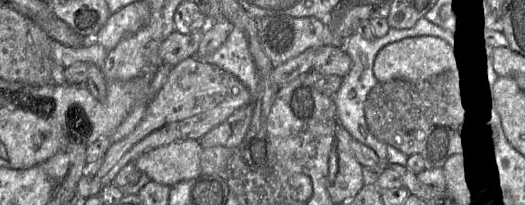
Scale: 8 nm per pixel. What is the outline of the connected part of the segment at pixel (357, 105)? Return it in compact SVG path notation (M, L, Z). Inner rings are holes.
M425 16L420 18L412 28L389 28L388 33L381 38L375 38L374 40L370 41L364 39L358 33L353 32L345 42L342 42L342 48L352 60L352 67L349 73L342 77L343 80L339 90L332 96L333 102L336 106L337 120L361 143L375 151L376 155L378 156L378 167L371 168L376 169L378 171L378 175L380 175L389 164L387 151L388 145L378 140L371 133L367 126L364 112L365 100L367 98L367 95L372 87L374 87L375 84L378 82L373 73L375 58L380 49L387 44L400 41L407 37L427 35L439 37L457 50L457 40L455 39L455 37L448 30L443 29L438 25L432 23L431 21L427 20Z

